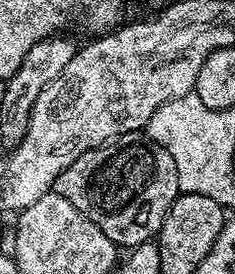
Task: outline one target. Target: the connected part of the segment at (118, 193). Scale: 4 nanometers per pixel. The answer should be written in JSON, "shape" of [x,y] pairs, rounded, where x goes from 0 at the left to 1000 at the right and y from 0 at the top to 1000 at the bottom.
{"shape":[[[570,485],[515,493],[494,515],[443,536],[391,536],[370,558],[319,573],[268,631],[251,631],[226,664],[226,693],[251,719],[285,719],[370,807],[404,807],[438,850],[502,905],[587,901],[596,887],[630,887],[681,843],[728,748],[753,715],[774,708],[762,690],[762,631],[745,631],[745,588],[728,588],[728,558],[694,544],[630,489]]]}

